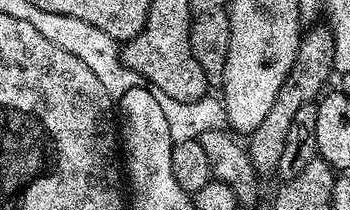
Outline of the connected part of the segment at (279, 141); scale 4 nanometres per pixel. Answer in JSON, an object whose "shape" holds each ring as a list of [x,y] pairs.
{"shape":[[[329,26],[314,27],[303,30],[298,40],[296,49],[296,61],[284,77],[284,85],[280,85],[280,93],[276,93],[276,101],[272,101],[272,109],[264,116],[264,121],[256,125],[256,129],[249,132],[248,150],[250,160],[255,172],[259,176],[271,175],[277,172],[280,165],[280,156],[284,153],[284,145],[288,145],[288,129],[292,125],[292,120],[296,118],[296,112],[304,109],[304,105],[315,102],[323,94],[326,82],[334,71],[334,38]]]}

